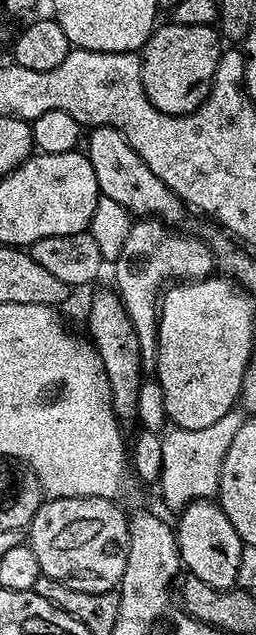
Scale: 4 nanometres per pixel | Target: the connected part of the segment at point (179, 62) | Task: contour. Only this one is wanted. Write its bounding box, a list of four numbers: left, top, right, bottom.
[141,23,221,116]

